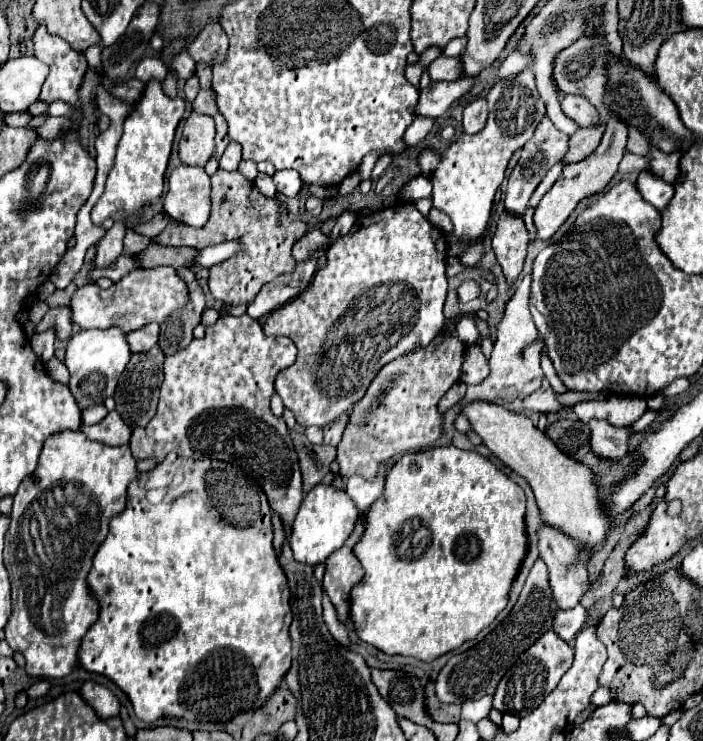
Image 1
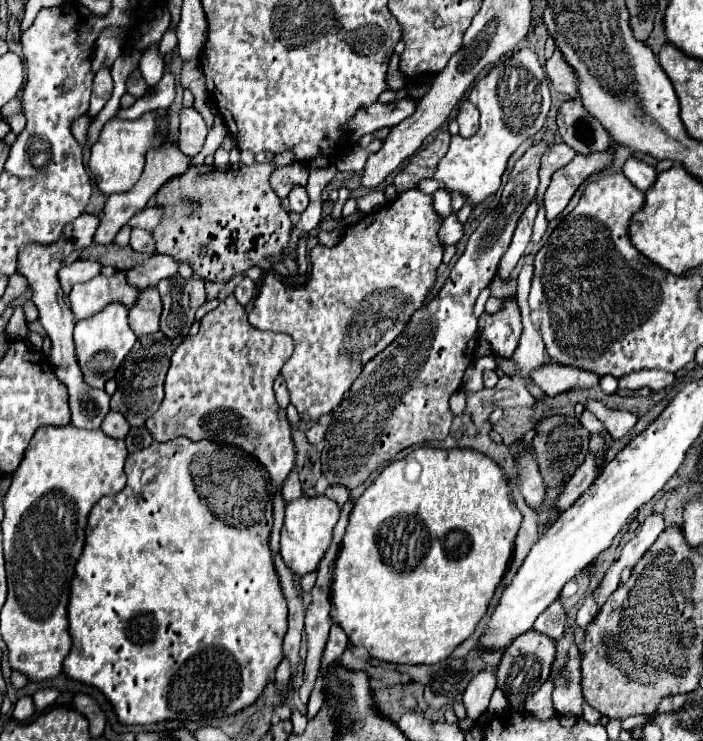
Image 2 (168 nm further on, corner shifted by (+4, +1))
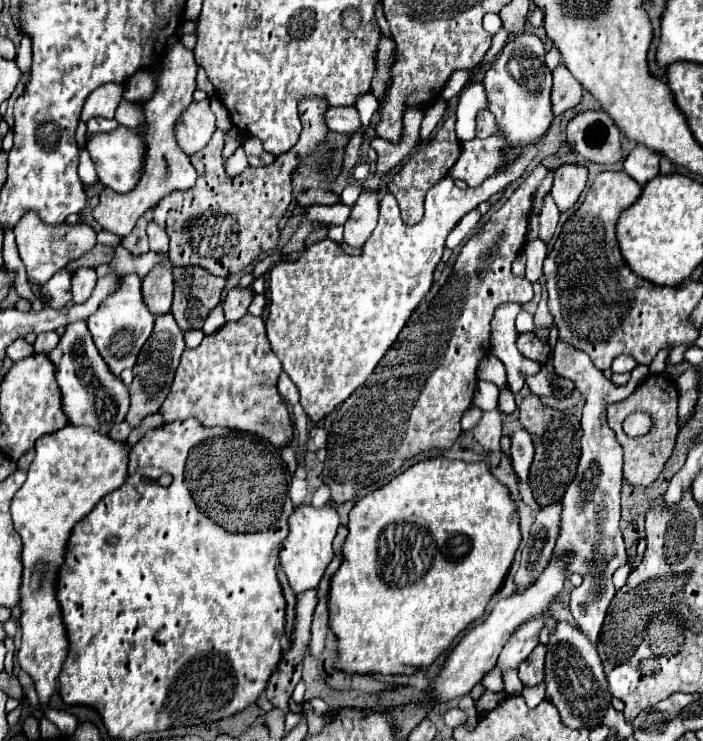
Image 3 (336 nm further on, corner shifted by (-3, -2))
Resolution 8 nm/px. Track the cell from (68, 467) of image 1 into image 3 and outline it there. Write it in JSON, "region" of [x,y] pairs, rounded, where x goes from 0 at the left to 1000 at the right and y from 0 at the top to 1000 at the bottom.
{"region":[[[95,574],[53,592],[38,649],[18,671],[18,709],[33,727],[33,779],[27,798],[27,846],[33,860],[24,892],[50,919],[58,949],[70,946],[81,930],[84,908],[98,884],[98,862],[81,811],[81,781],[101,717],[152,665],[181,649],[183,609],[186,603],[181,598],[161,595],[152,587],[129,582],[129,576]]]}

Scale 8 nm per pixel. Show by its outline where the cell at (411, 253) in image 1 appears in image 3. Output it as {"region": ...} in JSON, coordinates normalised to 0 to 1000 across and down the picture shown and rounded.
{"region":[[[758,193],[727,225],[676,255],[653,255],[642,239],[630,239],[607,258],[605,290],[590,304],[570,298],[565,271],[550,260],[539,274],[539,301],[508,347],[494,344],[482,328],[462,323],[442,331],[422,352],[400,352],[383,366],[380,455],[403,490],[403,501],[425,522],[425,544],[445,571],[496,538],[562,463],[596,406],[610,395],[633,320],[647,301],[733,244],[764,204],[767,193]]]}

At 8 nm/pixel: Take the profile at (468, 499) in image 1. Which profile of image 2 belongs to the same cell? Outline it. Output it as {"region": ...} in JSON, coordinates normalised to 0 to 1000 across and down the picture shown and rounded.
{"region":[[[595,605],[586,607],[578,618],[558,623],[552,632],[543,634],[543,640],[521,659],[521,664],[504,677],[492,721],[486,726],[486,740],[481,745],[475,772],[472,772],[472,826],[469,834],[478,839],[495,858],[504,874],[521,874],[526,888],[558,893],[558,896],[620,896],[629,893],[657,864],[663,864],[683,834],[694,823],[694,812],[703,804],[703,796],[708,785],[714,783],[725,753],[731,742],[731,726],[740,713],[743,694],[737,691],[728,659],[720,650],[714,632],[694,615],[677,610],[677,607],[626,607],[626,605]]]}

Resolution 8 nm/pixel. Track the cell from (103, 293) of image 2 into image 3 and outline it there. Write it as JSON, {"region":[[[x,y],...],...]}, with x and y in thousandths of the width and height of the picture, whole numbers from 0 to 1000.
{"region":[[[129,360],[110,363],[104,368],[104,409],[121,409],[138,385],[138,368]]]}

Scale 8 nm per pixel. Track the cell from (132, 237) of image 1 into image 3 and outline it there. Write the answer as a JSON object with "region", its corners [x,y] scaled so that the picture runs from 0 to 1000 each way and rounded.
{"region":[[[212,301],[212,306],[209,306],[209,320],[212,320],[212,333],[215,333],[215,339],[220,339],[220,341],[238,341],[238,336],[240,336],[240,323],[238,323],[238,314],[235,314],[226,304]]]}

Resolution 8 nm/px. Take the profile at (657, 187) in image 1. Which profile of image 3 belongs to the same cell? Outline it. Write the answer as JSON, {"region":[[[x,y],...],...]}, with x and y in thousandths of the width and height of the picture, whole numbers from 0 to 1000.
{"region":[[[906,196],[889,215],[889,231],[909,250],[917,250],[937,236],[937,215],[940,215],[937,206],[926,204],[915,196]]]}

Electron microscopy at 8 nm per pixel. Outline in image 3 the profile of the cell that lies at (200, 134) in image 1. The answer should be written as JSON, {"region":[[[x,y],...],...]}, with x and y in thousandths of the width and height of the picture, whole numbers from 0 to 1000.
{"region":[[[294,134],[292,136],[275,136],[252,166],[252,193],[255,193],[255,198],[260,201],[263,209],[275,209],[297,193],[303,177],[306,177],[306,155],[297,147],[297,136]]]}

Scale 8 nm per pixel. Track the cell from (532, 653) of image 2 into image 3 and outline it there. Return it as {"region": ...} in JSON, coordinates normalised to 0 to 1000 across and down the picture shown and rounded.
{"region":[[[764,870],[755,884],[747,889],[747,895],[738,897],[738,916],[747,927],[761,927],[770,924],[775,916],[775,881],[778,873],[775,870]]]}

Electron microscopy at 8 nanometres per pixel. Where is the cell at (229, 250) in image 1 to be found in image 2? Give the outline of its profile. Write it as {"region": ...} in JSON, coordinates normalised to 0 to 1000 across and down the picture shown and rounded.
{"region":[[[219,343],[213,348],[205,348],[199,356],[193,356],[193,362],[179,364],[179,378],[188,386],[222,386],[228,375],[239,375],[253,370],[253,354],[242,345],[230,345],[230,343]]]}

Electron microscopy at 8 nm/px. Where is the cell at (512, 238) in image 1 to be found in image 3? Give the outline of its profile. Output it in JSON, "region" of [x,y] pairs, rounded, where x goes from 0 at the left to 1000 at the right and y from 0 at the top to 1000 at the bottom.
{"region":[[[760,448],[738,449],[735,452],[735,471],[750,484],[758,484],[767,490],[775,490],[781,482],[781,466],[772,463]]]}

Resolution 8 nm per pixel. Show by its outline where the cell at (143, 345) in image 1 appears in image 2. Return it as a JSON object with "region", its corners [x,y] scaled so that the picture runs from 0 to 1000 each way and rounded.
{"region":[[[211,386],[199,394],[199,405],[185,416],[185,437],[196,453],[219,451],[228,443],[230,405],[222,386]]]}

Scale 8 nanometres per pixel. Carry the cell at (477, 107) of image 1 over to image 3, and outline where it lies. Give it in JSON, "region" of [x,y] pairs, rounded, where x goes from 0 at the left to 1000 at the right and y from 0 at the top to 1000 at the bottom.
{"region":[[[684,147],[681,155],[679,155],[679,185],[690,188],[701,179],[704,179],[704,158],[698,155],[698,150]]]}

